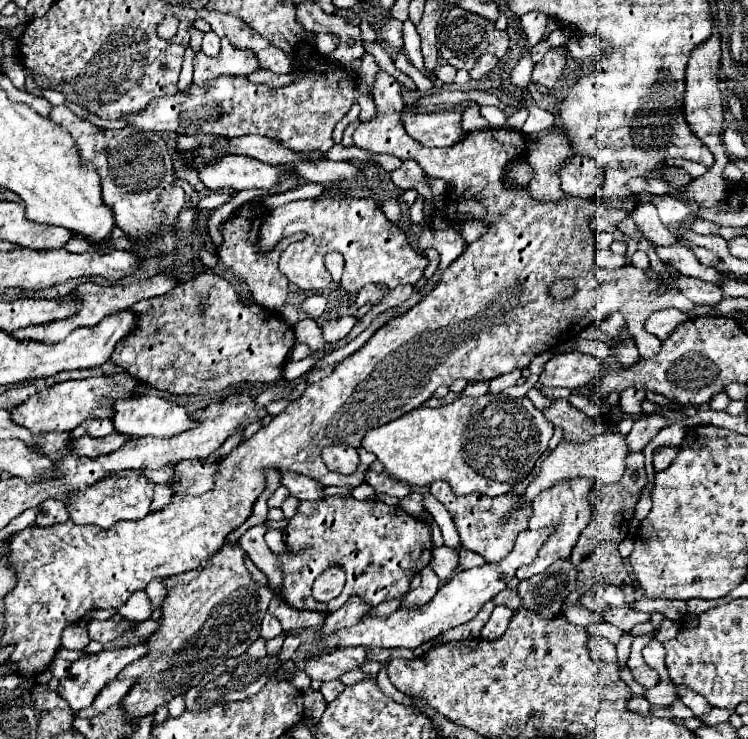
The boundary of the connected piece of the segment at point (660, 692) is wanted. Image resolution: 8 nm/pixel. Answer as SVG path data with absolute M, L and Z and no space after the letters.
M662 670L658 672L660 674L660 684L646 690L644 692L644 698L650 702L650 704L656 704L656 706L666 706L666 704L674 704L678 702L680 698L676 696L676 686L672 684L672 680L668 678L668 672Z

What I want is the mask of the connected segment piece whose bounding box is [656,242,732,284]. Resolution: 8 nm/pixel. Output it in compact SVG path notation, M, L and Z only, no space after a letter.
M680 242L670 244L670 246L656 246L656 254L658 254L658 258L662 262L674 266L684 276L700 278L700 280L706 280L706 282L712 282L712 284L718 284L718 282L722 282L726 278L732 278L728 274L722 274L716 268L710 268L710 266L700 264L696 260L694 252L690 248L686 248L684 244L680 244Z

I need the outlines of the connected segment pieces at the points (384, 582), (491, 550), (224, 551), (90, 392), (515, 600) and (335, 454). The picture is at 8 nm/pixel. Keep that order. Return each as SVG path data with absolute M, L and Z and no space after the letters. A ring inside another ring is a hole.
M326 496L318 502L300 502L298 514L288 522L288 528L282 530L282 536L292 550L292 554L278 554L282 560L284 586L280 596L292 606L300 610L316 610L316 612L334 612L350 596L358 596L364 602L378 606L386 600L400 600L410 592L412 578L422 572L432 558L432 530L430 524L406 514L400 506L388 506L380 500L356 500L352 496ZM330 566L340 566L346 572L346 586L342 594L330 602L316 602L312 598L314 580L328 570Z
M434 482L430 486L430 492L446 506L450 516L454 518L454 524L462 538L464 548L480 554L482 558L486 558L486 562L504 560L512 552L516 536L528 528L532 506L524 500L522 494L508 492L504 496L494 496L494 498L490 498L486 494L466 494L466 496L456 498L456 494L452 492L448 482Z
M224 544L214 556L208 560L202 560L202 564L196 570L184 572L182 576L174 576L164 580L168 584L168 596L162 602L162 624L150 638L150 656L144 656L142 660L136 660L134 664L126 666L118 678L138 678L136 686L130 690L128 696L124 696L122 706L132 720L140 720L142 716L156 710L156 706L162 706L170 702L174 696L188 692L190 688L198 686L200 680L212 672L218 664L224 664L224 660L240 656L248 650L250 644L254 644L260 636L260 624L262 618L268 612L268 604L274 598L268 586L256 584L250 570L246 568L246 552L240 544Z
M126 372L114 376L96 376L88 380L68 380L38 390L34 396L12 408L10 418L14 424L28 428L34 436L42 432L72 432L78 424L82 424L88 418L110 418L114 412L114 400L138 394L138 386L140 382Z
M504 588L492 602L494 602L494 604L506 604L506 606L512 608L512 610L520 610L520 608L522 608L522 598L520 598L520 594L518 594L516 590L508 590L508 588Z
M330 446L322 454L322 462L330 468L336 470L338 474L352 474L358 466L358 452L350 446Z

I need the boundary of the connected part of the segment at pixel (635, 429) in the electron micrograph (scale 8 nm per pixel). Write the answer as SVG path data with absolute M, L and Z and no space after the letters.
M662 414L640 416L640 418L634 422L630 434L626 436L626 442L628 442L630 450L634 450L634 452L644 450L646 444L648 444L662 428L666 428L666 426L668 426L668 422L666 422L666 418L664 418Z

